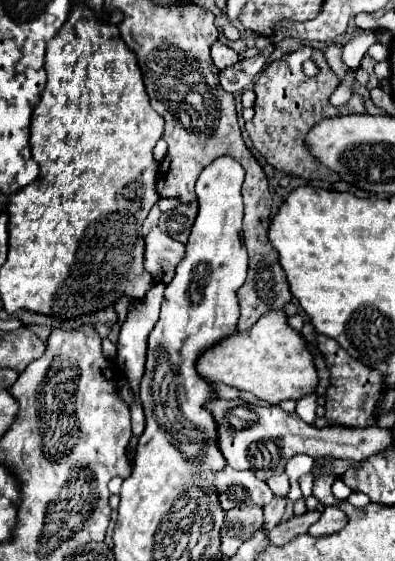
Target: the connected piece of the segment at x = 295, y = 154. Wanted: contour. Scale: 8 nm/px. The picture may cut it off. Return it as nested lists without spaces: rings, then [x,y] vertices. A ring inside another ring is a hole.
[[[302,45],[300,49],[296,49],[288,55],[282,55],[280,59],[272,61],[258,75],[258,81],[254,83],[254,93],[256,93],[254,111],[256,111],[256,115],[252,121],[246,123],[246,131],[248,131],[254,147],[266,157],[266,161],[274,169],[278,169],[286,175],[302,177],[306,181],[312,181],[312,179],[322,179],[322,181],[330,181],[330,183],[340,181],[338,173],[330,173],[326,169],[326,165],[322,165],[310,153],[310,147],[304,145],[308,131],[316,123],[320,123],[322,119],[336,117],[336,115],[366,113],[364,97],[360,93],[352,93],[350,101],[342,107],[330,105],[328,97],[332,95],[332,91],[336,87],[338,87],[338,79],[330,71],[324,53],[310,47],[310,45]],[[308,59],[312,59],[317,64],[319,68],[318,77],[306,77],[306,73],[302,71],[302,63]]]

